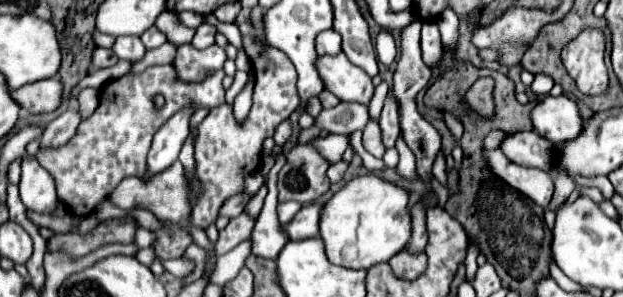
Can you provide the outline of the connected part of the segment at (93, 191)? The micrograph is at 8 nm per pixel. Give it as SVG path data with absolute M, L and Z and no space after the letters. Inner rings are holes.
M165 64L149 66L139 74L129 72L117 80L105 82L99 90L97 110L79 124L77 134L59 148L43 148L37 152L39 164L55 178L59 200L67 212L77 218L87 218L123 178L143 178L143 168L147 168L147 152L159 126L163 126L183 106L197 104L197 108L215 108L223 104L223 76L225 74L221 70L213 70L207 72L201 82L183 82L179 80L173 64ZM155 94L165 96L165 106L161 110L153 108Z

